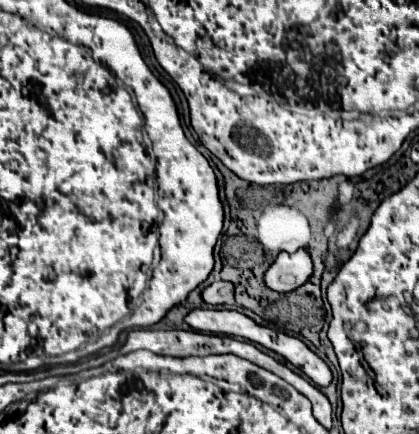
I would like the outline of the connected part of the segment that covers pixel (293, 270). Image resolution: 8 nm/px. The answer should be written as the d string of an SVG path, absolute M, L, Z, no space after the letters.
M304 248L294 254L280 252L274 264L264 274L264 284L274 292L292 292L302 286L312 274L312 258Z

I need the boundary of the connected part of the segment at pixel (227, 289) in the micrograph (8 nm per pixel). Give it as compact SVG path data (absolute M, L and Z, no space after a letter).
M218 280L202 290L202 300L210 306L234 306L234 286L230 282Z

